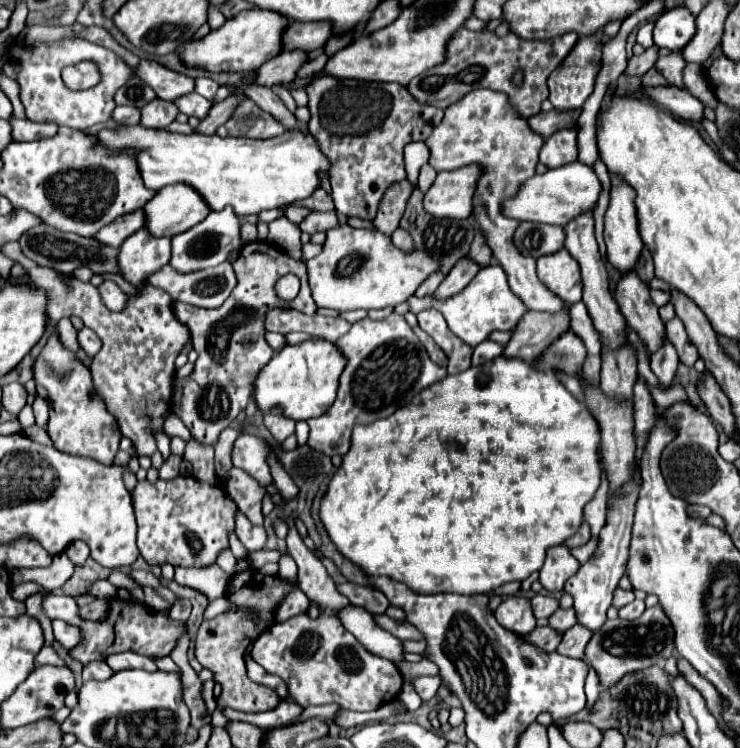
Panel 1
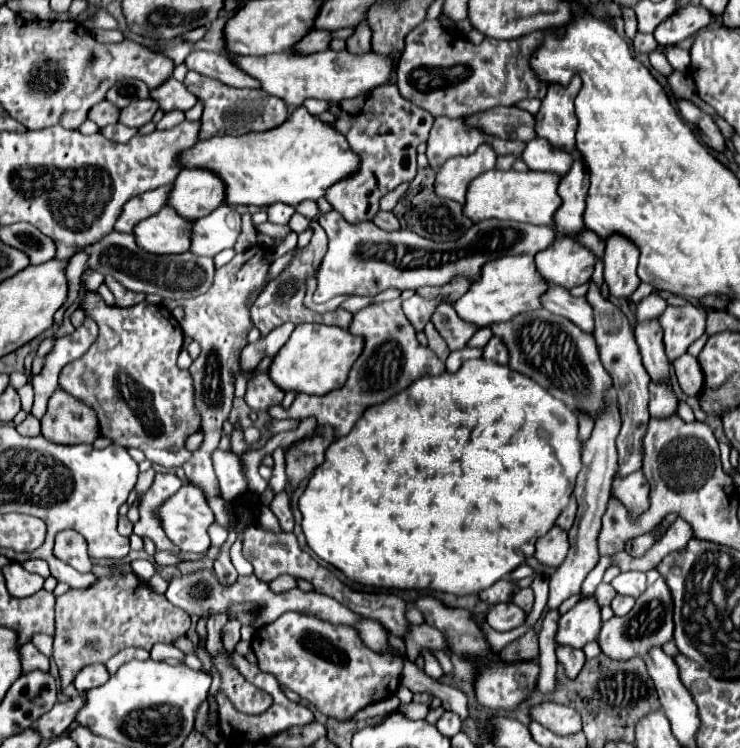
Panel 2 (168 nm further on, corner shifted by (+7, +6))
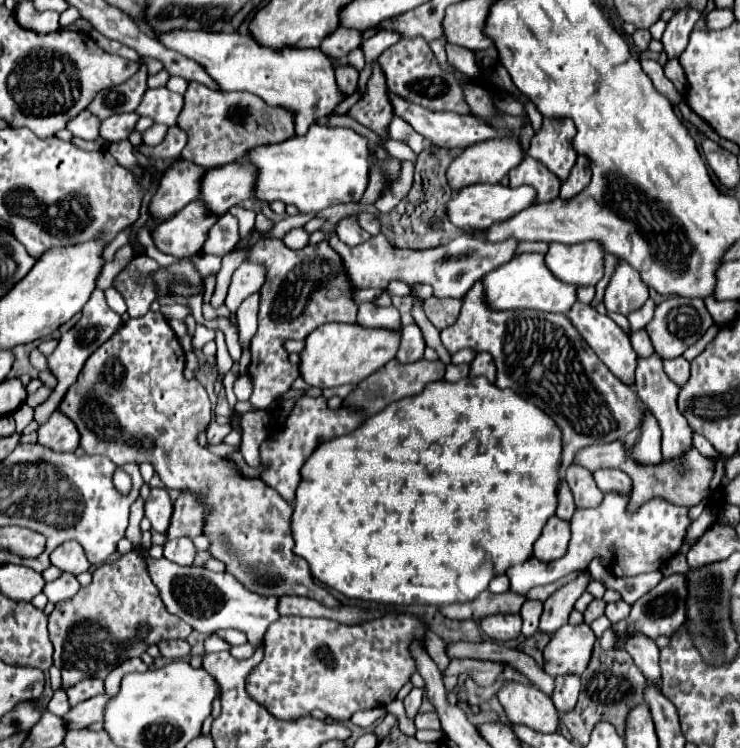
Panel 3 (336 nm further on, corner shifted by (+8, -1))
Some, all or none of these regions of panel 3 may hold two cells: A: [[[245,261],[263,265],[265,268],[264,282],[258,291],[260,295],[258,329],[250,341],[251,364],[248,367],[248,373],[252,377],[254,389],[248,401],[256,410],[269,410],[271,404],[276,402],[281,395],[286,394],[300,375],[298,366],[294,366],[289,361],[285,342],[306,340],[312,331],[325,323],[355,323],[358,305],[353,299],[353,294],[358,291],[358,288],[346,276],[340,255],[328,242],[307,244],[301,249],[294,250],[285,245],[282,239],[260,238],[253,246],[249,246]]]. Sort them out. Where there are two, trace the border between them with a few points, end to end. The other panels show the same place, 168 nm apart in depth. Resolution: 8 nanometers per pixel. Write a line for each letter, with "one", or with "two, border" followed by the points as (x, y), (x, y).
A: one

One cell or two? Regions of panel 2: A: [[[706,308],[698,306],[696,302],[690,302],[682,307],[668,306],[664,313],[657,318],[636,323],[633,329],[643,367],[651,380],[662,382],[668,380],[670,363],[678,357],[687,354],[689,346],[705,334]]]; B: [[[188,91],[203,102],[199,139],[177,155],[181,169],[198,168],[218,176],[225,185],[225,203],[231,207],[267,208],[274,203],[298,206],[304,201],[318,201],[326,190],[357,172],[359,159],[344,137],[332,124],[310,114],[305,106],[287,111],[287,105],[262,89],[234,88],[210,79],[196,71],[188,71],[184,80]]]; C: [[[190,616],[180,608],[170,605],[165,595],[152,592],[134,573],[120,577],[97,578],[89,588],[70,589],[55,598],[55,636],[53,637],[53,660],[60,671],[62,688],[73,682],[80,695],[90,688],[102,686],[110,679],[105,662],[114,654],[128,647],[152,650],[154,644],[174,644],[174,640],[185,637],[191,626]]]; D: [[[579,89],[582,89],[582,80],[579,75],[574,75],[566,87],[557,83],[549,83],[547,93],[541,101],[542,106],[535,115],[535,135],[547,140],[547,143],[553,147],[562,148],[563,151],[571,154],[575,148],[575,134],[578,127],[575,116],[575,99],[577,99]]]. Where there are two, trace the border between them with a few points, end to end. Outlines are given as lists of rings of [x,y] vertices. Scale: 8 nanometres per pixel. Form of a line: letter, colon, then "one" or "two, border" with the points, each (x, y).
A: two, border (659, 317), (658, 322), (662, 329), (664, 352), (669, 363)
B: two, border (290, 112), (281, 123), (269, 129), (252, 130), (241, 134), (214, 134), (199, 139)
C: two, border (104, 664), (100, 662), (89, 663), (73, 678), (73, 681)
D: one

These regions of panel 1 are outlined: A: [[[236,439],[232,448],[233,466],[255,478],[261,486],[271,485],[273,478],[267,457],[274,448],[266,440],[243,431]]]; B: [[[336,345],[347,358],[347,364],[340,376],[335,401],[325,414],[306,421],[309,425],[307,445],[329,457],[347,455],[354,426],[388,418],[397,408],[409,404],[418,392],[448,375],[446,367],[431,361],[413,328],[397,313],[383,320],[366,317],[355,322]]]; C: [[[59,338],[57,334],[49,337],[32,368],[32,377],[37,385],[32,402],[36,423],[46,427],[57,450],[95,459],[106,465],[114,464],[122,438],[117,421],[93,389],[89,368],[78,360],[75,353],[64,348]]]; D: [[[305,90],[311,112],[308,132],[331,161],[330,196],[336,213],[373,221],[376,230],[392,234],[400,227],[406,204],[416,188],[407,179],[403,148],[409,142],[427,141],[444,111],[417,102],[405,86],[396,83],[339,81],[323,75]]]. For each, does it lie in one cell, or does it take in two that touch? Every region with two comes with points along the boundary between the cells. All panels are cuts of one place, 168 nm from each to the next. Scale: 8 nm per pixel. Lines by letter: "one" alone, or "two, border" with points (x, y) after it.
A: one
B: one
C: two, border (35, 396), (42, 396), (49, 404), (46, 426)
D: two, border (406, 179), (397, 181), (387, 189), (372, 220)

